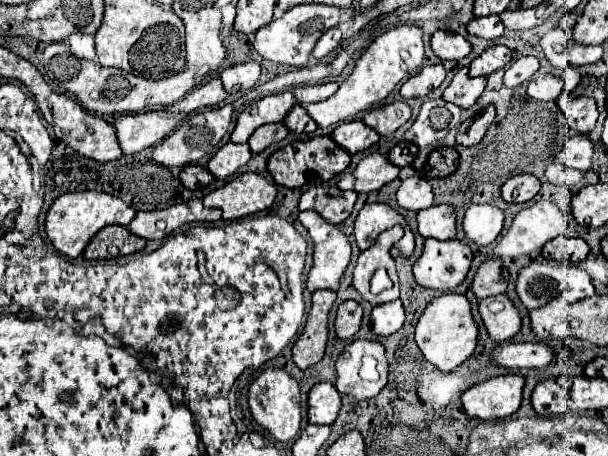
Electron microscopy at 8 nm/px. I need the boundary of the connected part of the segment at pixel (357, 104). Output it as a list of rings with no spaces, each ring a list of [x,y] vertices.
[[[415,25],[393,27],[391,31],[379,35],[365,49],[365,53],[355,63],[353,73],[349,75],[349,79],[345,83],[341,83],[341,87],[337,89],[335,95],[331,95],[329,99],[325,99],[321,103],[305,105],[305,111],[311,115],[311,119],[319,127],[331,127],[335,123],[343,123],[343,121],[355,117],[357,113],[371,109],[375,103],[383,101],[393,91],[393,87],[403,77],[415,73],[421,67],[421,63],[423,63],[423,31]]]

